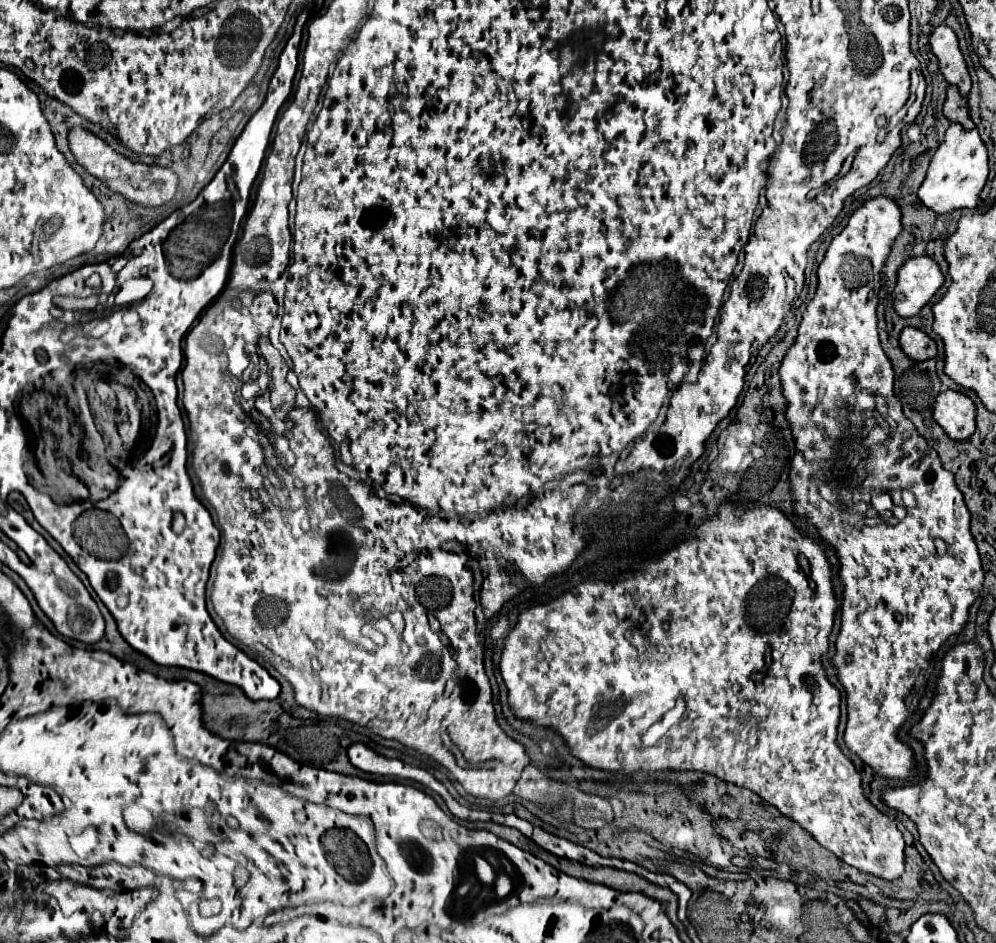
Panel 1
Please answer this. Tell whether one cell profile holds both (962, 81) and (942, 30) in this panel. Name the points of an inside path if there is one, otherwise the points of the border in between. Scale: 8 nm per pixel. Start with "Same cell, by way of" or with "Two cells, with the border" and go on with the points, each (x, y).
Same cell, by way of (946, 40)

